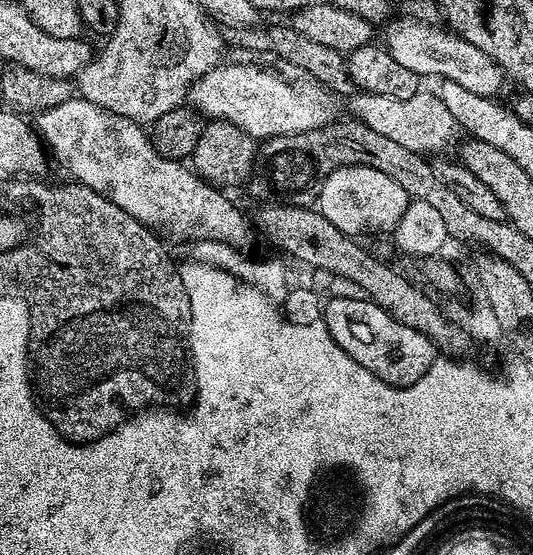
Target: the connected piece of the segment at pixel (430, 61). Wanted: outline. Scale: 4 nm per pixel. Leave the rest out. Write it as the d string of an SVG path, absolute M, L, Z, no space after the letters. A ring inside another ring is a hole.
M409 18L392 22L384 27L383 45L391 56L395 56L397 63L403 64L403 68L408 68L419 76L434 74L437 80L460 84L462 88L475 92L475 96L484 98L496 99L497 93L507 84L507 77L497 61L486 56L480 48L475 48L475 44L471 44L460 34L447 28L439 30L425 22L412 22Z

